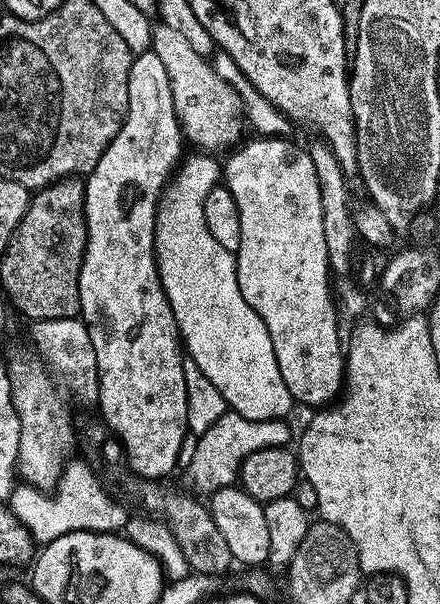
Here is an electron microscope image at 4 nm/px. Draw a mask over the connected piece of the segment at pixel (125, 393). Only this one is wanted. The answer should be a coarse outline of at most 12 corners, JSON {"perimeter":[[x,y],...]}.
{"perimeter":[[152,50],[85,186],[81,316],[129,470],[178,471],[157,205],[186,155]]}

